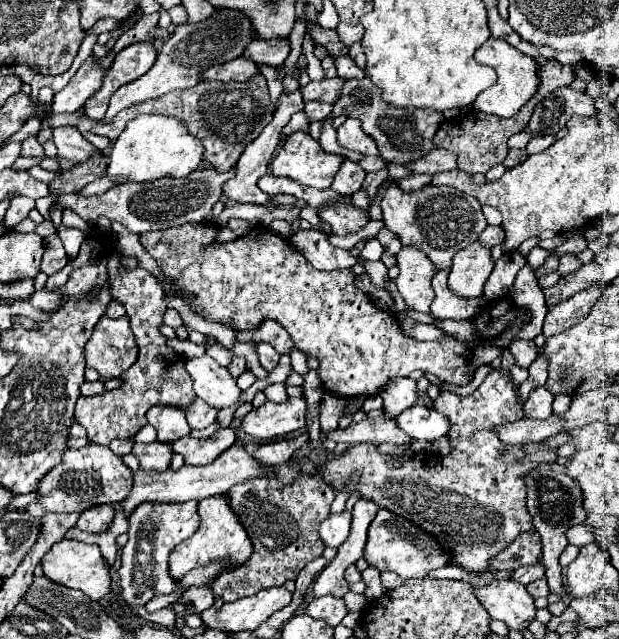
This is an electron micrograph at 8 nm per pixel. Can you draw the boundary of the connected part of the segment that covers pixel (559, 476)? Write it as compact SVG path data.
M540 463L526 475L524 481L526 481L526 489L528 489L528 513L532 515L532 523L542 537L542 559L540 561L546 567L548 587L550 587L550 593L562 595L564 593L562 567L558 563L558 557L564 551L564 547L568 545L564 531L570 525L578 525L586 519L584 511L582 511L582 491L580 491L578 483L574 483L574 479L564 475L562 465L558 465L558 463Z

